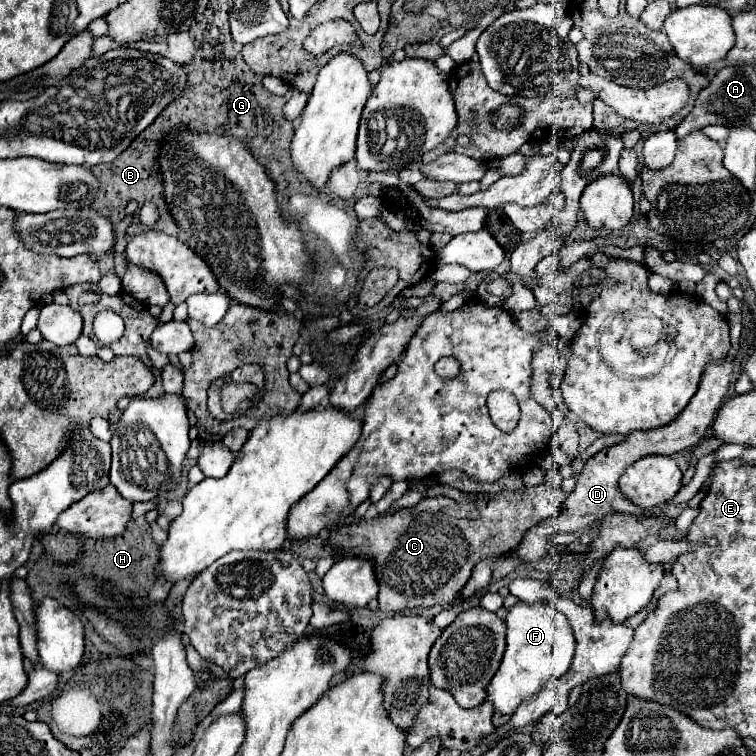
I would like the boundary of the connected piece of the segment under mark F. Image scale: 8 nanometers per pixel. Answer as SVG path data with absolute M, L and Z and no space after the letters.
M516 602L504 620L506 624L506 650L502 664L490 680L486 692L488 700L500 714L512 714L520 702L534 696L546 682L566 674L574 656L574 636L568 618L550 602Z

